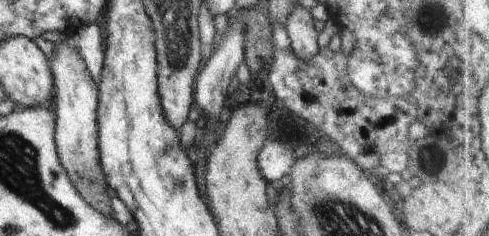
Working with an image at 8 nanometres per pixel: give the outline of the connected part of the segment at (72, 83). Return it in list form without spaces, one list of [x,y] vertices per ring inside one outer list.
[[[67,42],[57,46],[57,55],[51,62],[54,78],[54,96],[56,97],[56,129],[54,134],[56,151],[61,166],[65,169],[69,180],[77,189],[79,196],[93,210],[101,214],[113,216],[110,199],[114,194],[104,180],[98,151],[98,88],[87,70],[85,61],[77,50]]]

